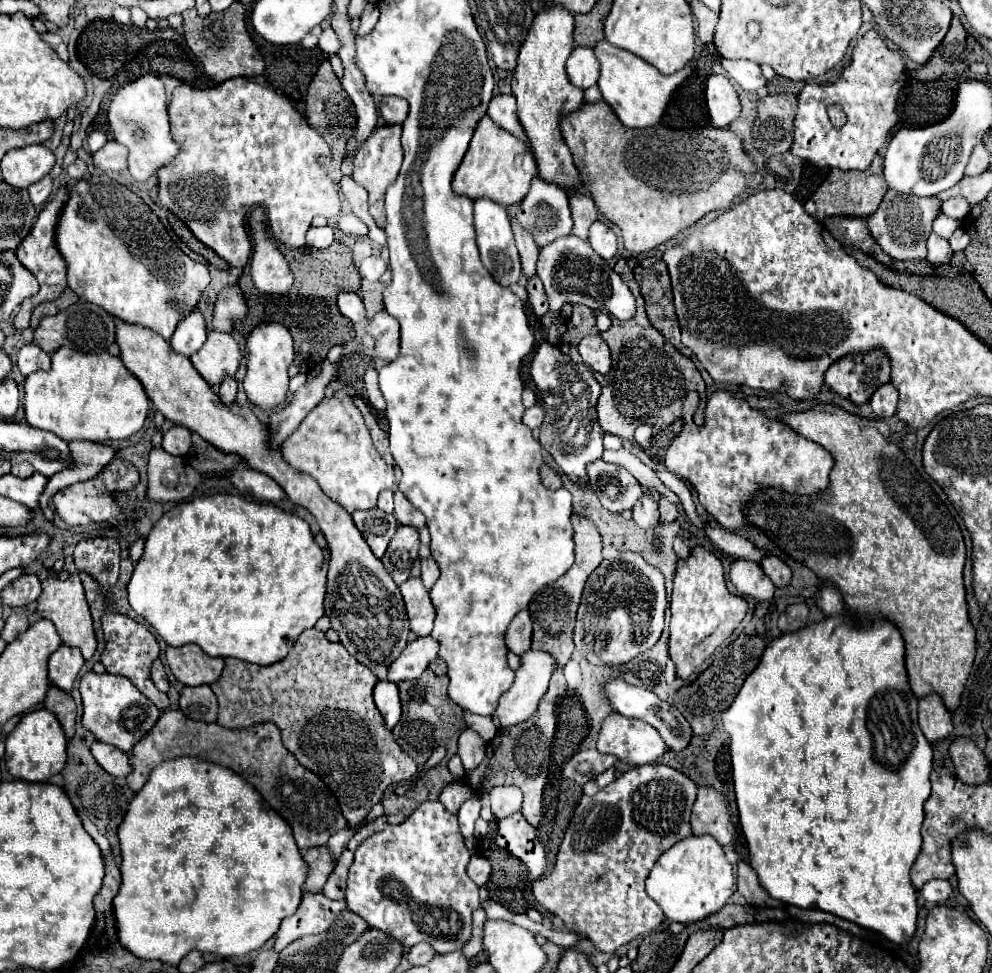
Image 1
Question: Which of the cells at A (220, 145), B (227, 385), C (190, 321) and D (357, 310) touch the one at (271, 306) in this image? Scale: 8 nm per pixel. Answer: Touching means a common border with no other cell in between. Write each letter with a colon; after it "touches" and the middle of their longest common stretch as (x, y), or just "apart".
A: touches (290, 247)
B: apart
C: apart
D: touches (339, 310)

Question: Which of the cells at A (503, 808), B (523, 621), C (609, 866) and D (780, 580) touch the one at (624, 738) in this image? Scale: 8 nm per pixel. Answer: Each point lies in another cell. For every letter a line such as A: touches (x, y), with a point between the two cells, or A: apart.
A: apart
B: apart
C: touches (643, 764)
D: apart

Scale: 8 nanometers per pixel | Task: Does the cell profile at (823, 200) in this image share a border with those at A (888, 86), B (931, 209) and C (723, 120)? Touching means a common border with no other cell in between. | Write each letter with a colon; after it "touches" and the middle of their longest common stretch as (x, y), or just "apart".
A: touches (856, 169)
B: touches (879, 203)
C: apart

